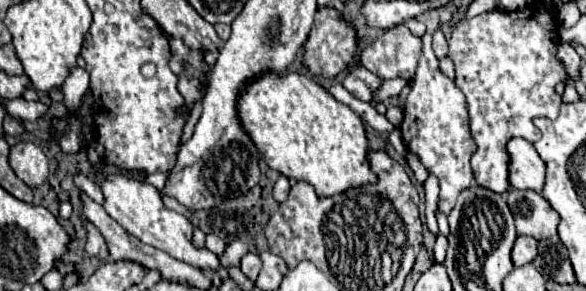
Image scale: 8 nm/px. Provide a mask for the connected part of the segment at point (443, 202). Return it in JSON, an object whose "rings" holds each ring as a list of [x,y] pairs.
{"rings":[[[424,33],[422,37],[422,55],[418,61],[416,75],[410,83],[410,93],[404,107],[404,121],[400,125],[406,147],[416,153],[422,165],[438,177],[440,181],[440,199],[438,209],[450,213],[460,191],[468,189],[474,181],[474,171],[470,167],[470,157],[474,155],[474,139],[470,137],[466,99],[462,91],[438,69],[438,57],[432,51],[432,35]]]}

